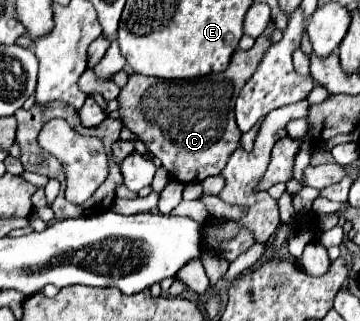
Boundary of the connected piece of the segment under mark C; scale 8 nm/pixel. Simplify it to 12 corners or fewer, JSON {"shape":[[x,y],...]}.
{"shape":[[273,19],[221,73],[131,75],[119,93],[171,179],[201,183],[241,147],[235,97]]}

